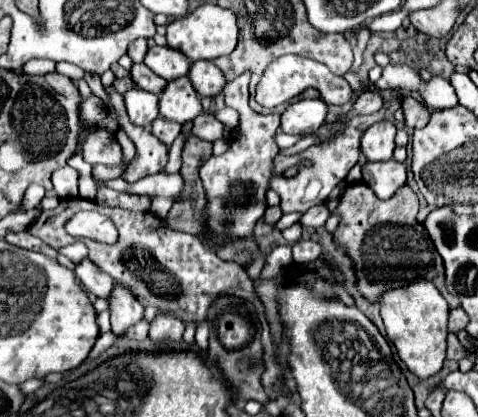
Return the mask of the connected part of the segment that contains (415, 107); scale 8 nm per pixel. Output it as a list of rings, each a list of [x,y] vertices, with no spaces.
[[[412,96],[402,98],[402,110],[404,110],[404,122],[408,128],[422,128],[430,118],[430,112],[424,108],[424,104],[414,100]]]

